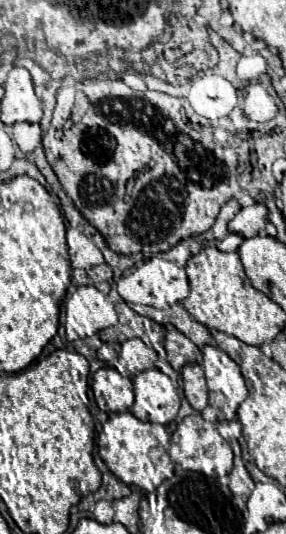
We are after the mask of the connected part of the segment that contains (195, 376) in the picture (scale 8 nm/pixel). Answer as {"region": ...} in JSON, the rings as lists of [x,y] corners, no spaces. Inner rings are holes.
{"region":[[[186,364],[182,368],[182,378],[184,378],[186,400],[194,410],[202,412],[208,406],[208,388],[202,368],[198,364]]]}

